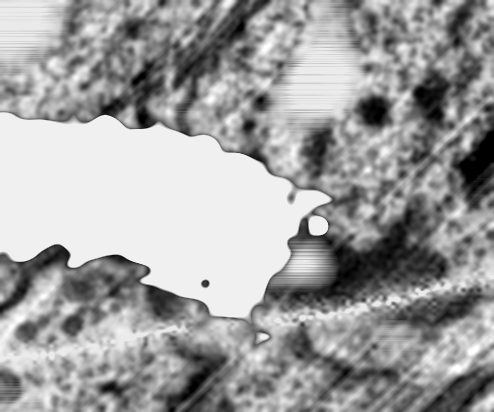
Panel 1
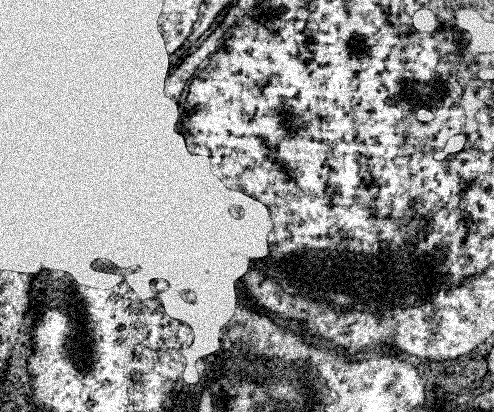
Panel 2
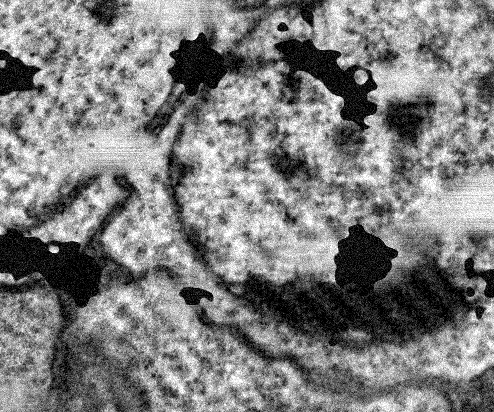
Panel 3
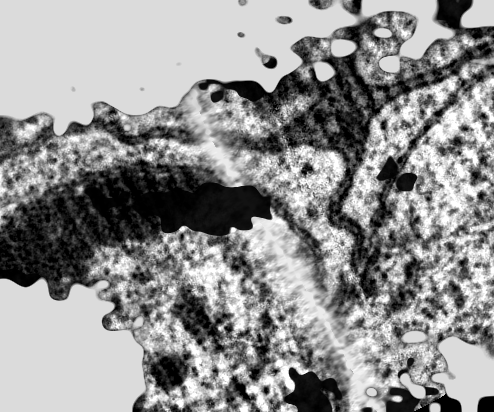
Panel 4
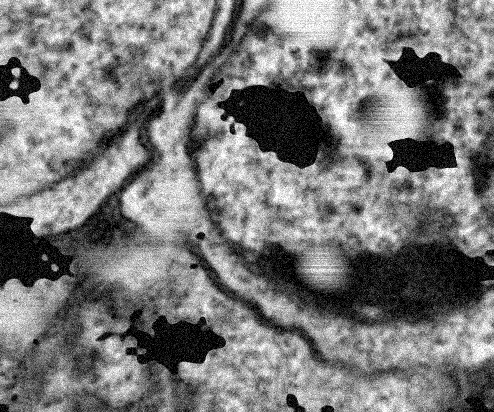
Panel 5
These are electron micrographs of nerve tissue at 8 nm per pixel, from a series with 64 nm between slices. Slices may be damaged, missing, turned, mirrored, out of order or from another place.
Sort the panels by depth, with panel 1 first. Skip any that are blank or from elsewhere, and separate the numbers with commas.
1, 4, 5, 3, 2

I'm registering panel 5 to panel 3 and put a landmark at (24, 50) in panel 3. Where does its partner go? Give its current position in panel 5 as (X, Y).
(55, 4)

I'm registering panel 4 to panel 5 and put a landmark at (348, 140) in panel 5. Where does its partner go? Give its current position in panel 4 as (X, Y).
(179, 334)

